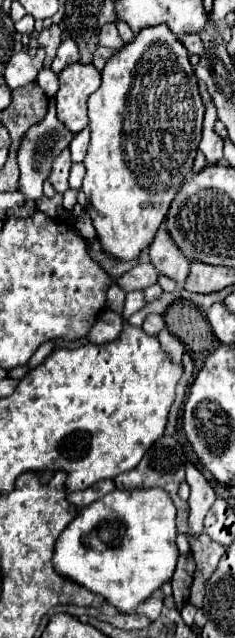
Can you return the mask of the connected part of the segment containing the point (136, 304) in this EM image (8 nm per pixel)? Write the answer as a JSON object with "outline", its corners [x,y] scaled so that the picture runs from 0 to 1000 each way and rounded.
{"outline":[[[549,458],[532,467],[532,483],[523,483],[523,498],[540,502],[557,492],[574,492],[583,486],[600,486],[617,480],[609,470],[609,458]]]}

